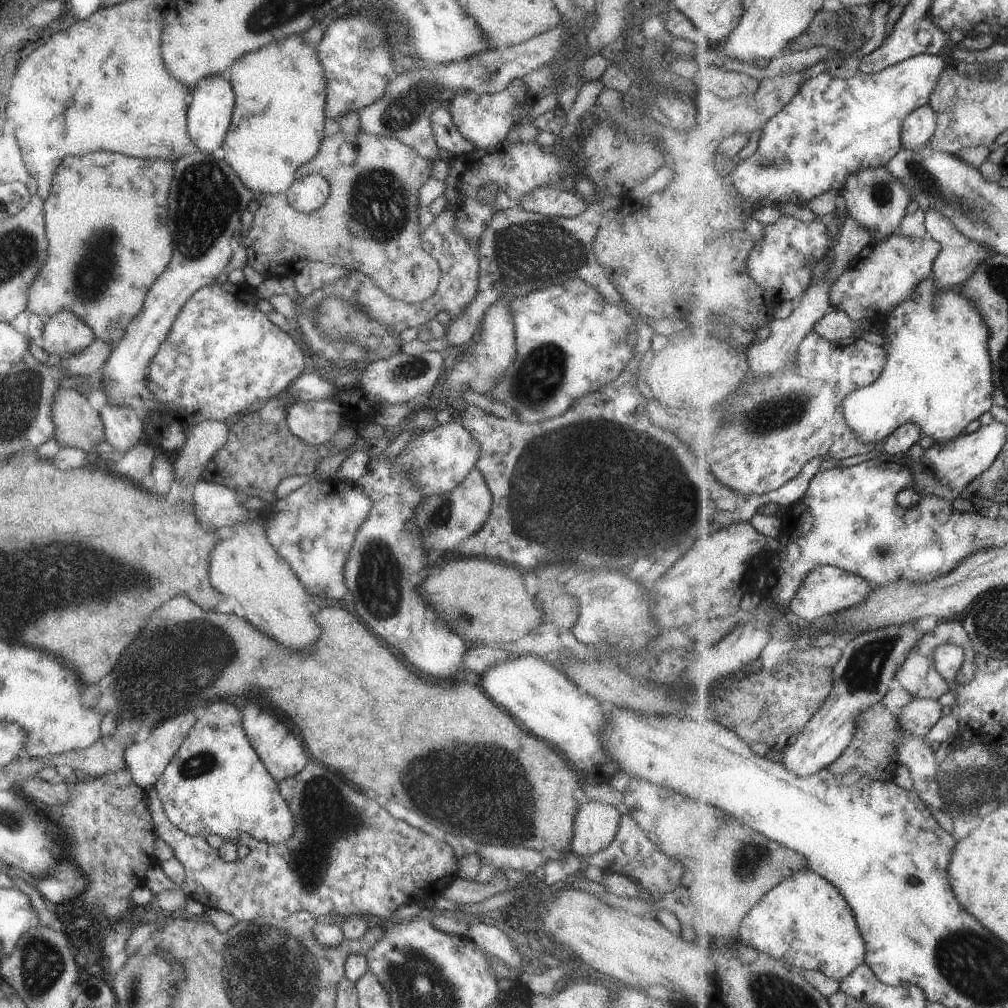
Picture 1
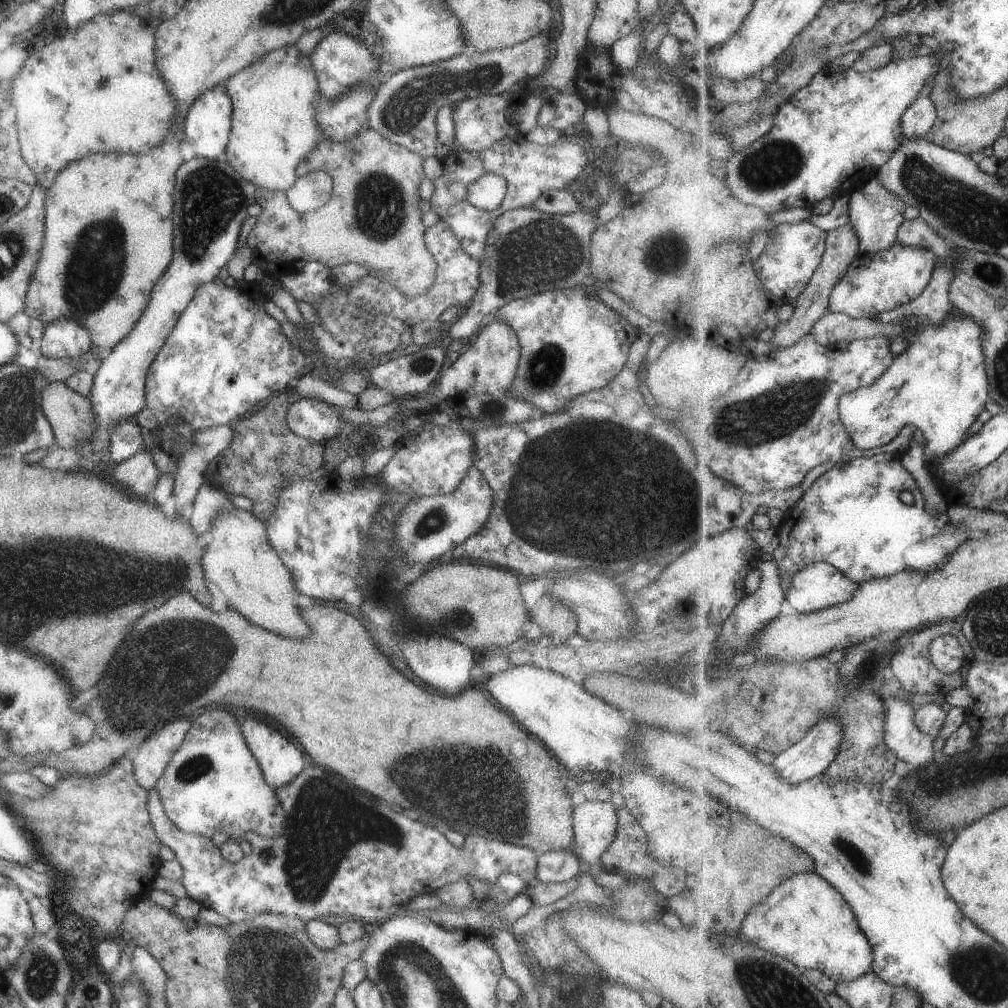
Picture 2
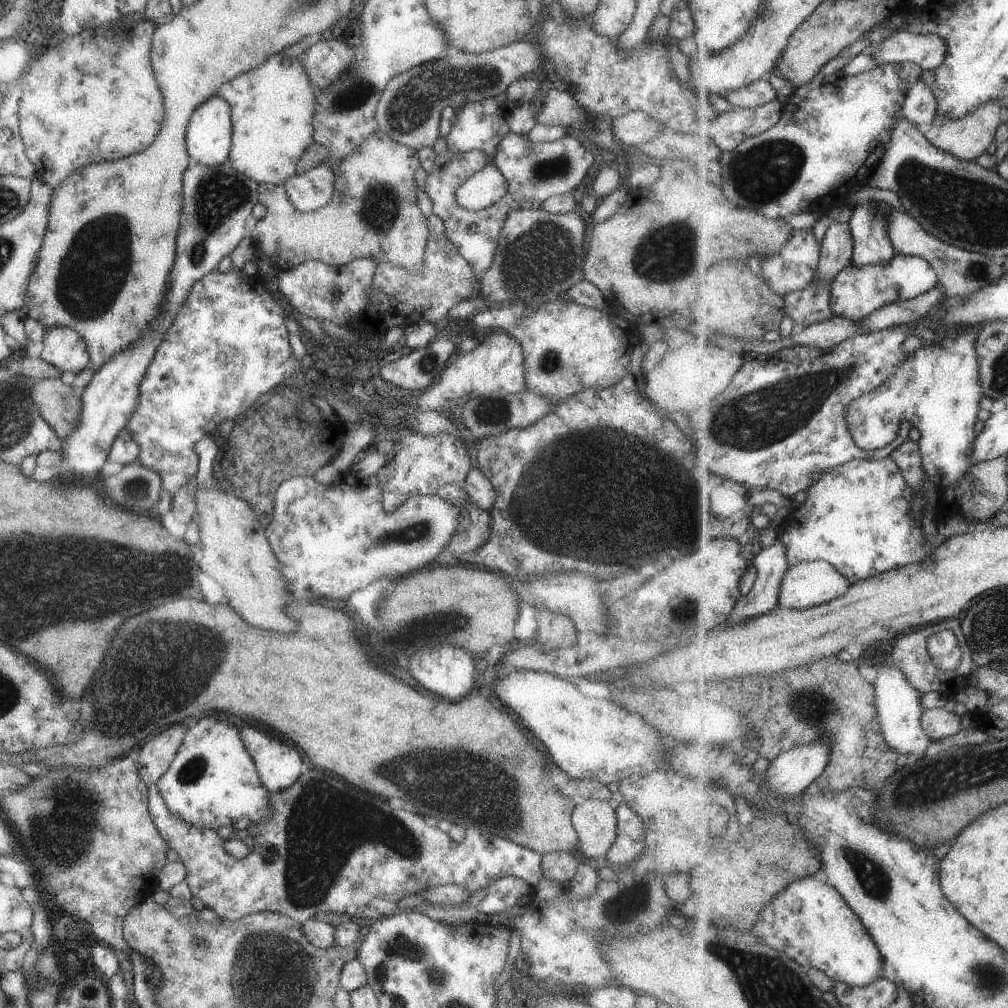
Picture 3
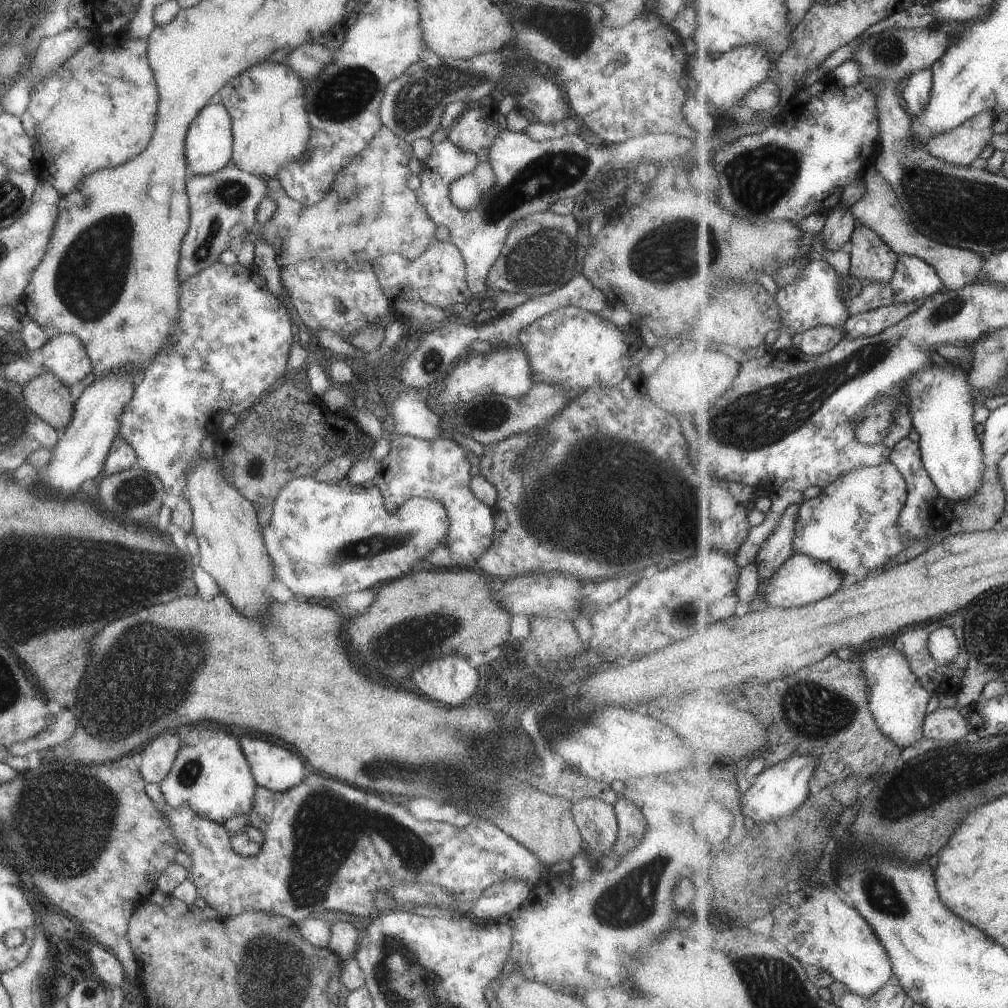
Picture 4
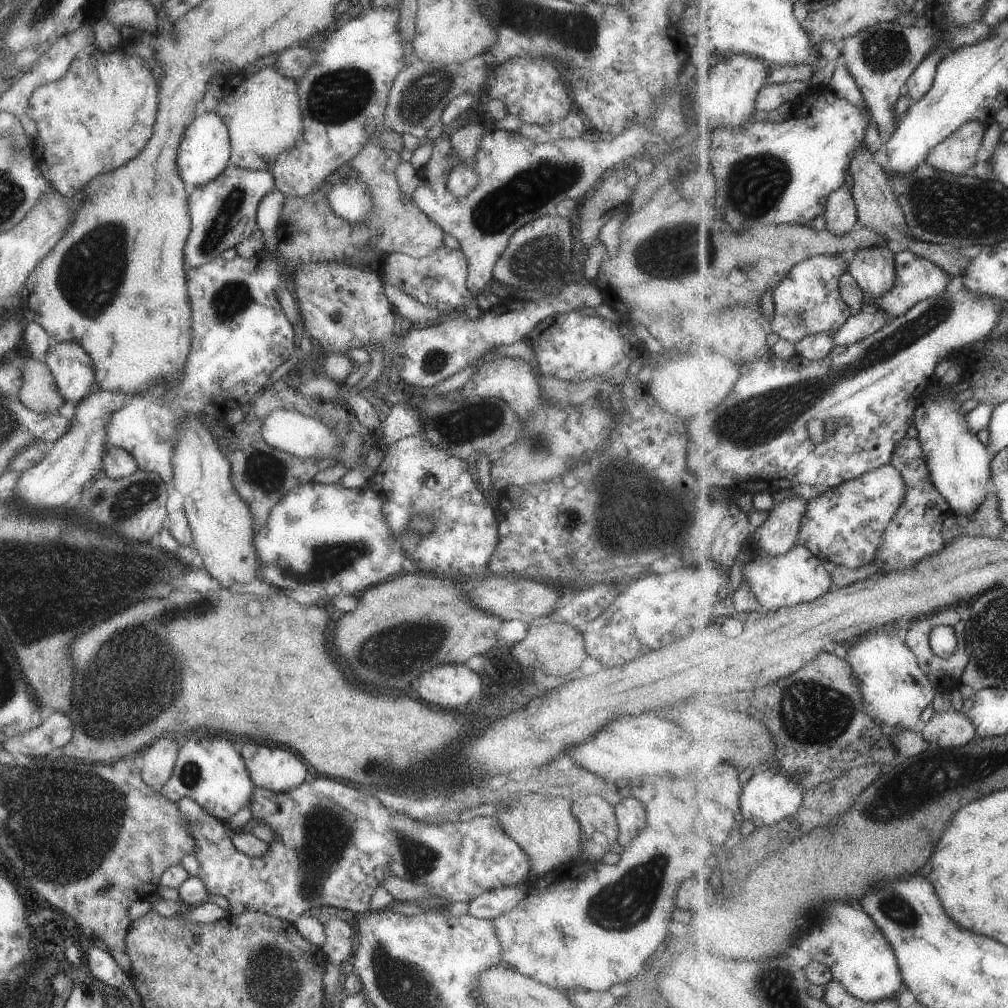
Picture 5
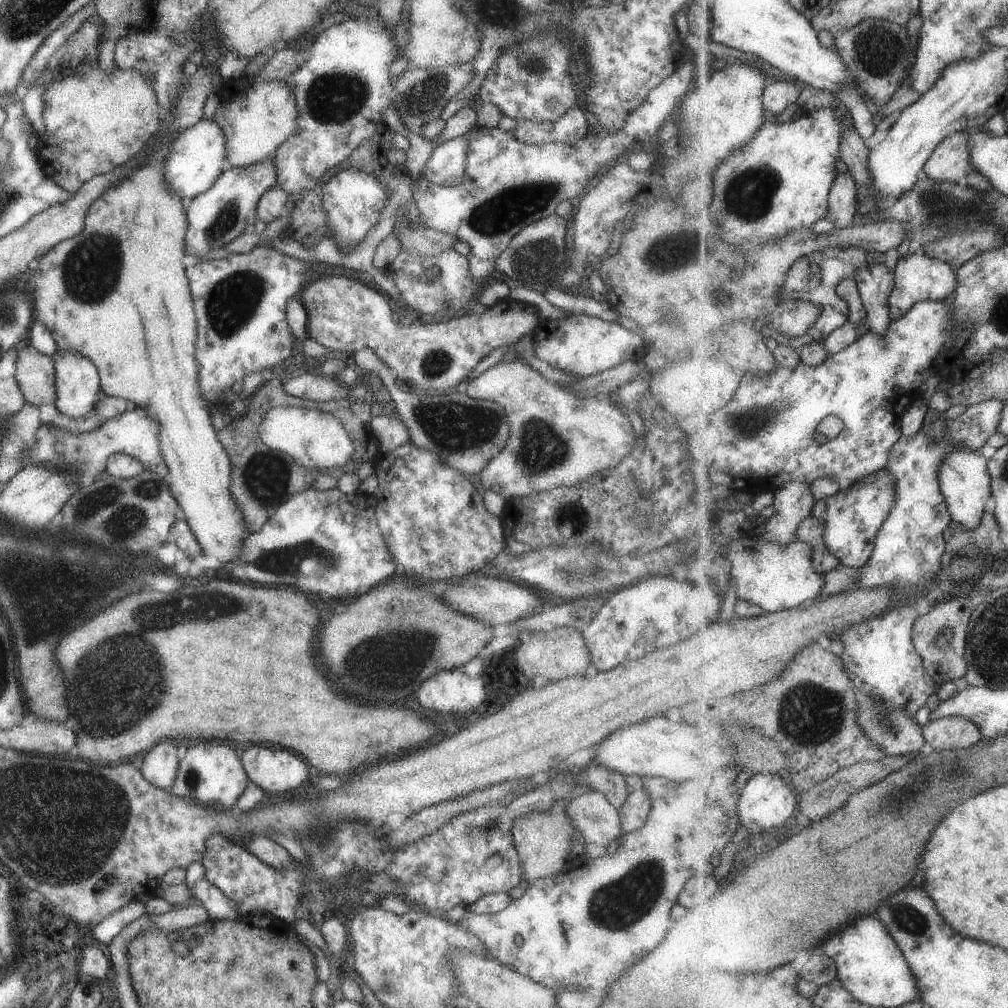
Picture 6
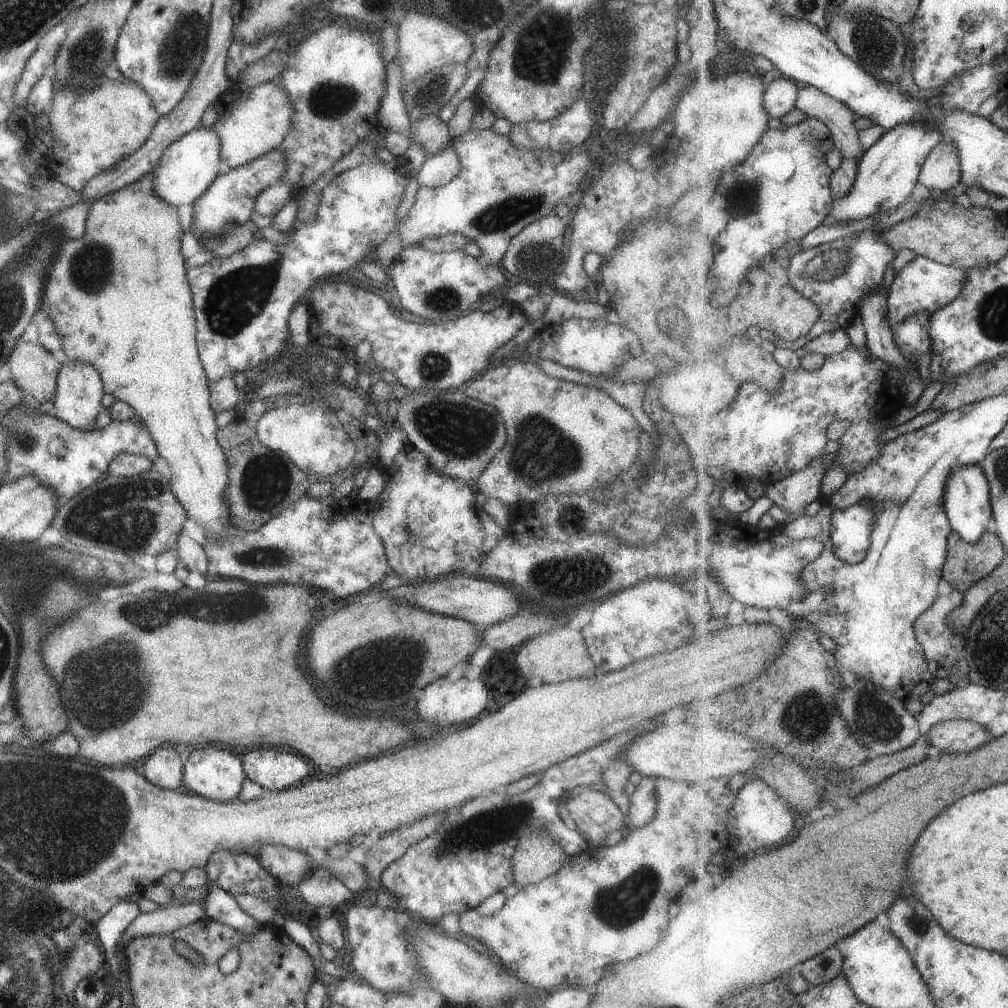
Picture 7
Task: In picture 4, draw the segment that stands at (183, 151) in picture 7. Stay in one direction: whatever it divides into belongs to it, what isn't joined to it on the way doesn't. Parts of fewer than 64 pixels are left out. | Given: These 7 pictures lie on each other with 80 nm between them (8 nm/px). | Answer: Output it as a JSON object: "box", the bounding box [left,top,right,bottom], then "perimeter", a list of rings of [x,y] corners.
{"box":[184,100,231,176],"perimeter":[[[217,100],[204,104],[195,118],[191,119],[184,134],[186,176],[209,174],[223,168],[230,159],[231,143],[230,116],[226,108]]]}

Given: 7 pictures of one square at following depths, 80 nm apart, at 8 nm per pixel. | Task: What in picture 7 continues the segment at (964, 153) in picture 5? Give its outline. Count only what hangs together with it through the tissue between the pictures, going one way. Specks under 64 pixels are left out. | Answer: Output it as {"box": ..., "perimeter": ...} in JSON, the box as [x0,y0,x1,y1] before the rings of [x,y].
{"box":[920,143,963,192],"perimeter":[[[939,143],[927,158],[920,174],[920,182],[934,192],[957,189],[963,182],[960,154],[955,143]]]}

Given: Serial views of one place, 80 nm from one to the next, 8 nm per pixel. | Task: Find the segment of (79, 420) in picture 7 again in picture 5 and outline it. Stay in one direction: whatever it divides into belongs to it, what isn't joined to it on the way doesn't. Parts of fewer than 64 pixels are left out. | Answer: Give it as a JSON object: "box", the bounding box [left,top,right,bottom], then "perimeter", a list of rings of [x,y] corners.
{"box":[43,341,94,407],"perimeter":[[[59,341],[44,352],[43,362],[53,377],[57,392],[64,402],[75,402],[75,407],[89,393],[94,382],[92,360],[73,341]]]}

